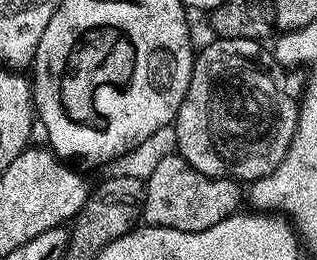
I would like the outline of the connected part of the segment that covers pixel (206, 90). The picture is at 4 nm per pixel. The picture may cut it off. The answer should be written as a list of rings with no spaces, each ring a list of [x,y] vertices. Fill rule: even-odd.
[[[217,37],[212,41],[214,43],[196,52],[191,81],[171,127],[171,131],[177,134],[176,154],[199,169],[199,173],[212,179],[262,179],[277,168],[283,157],[287,157],[287,149],[297,132],[299,105],[289,96],[289,83],[285,80],[286,68],[264,42],[256,39]]]

